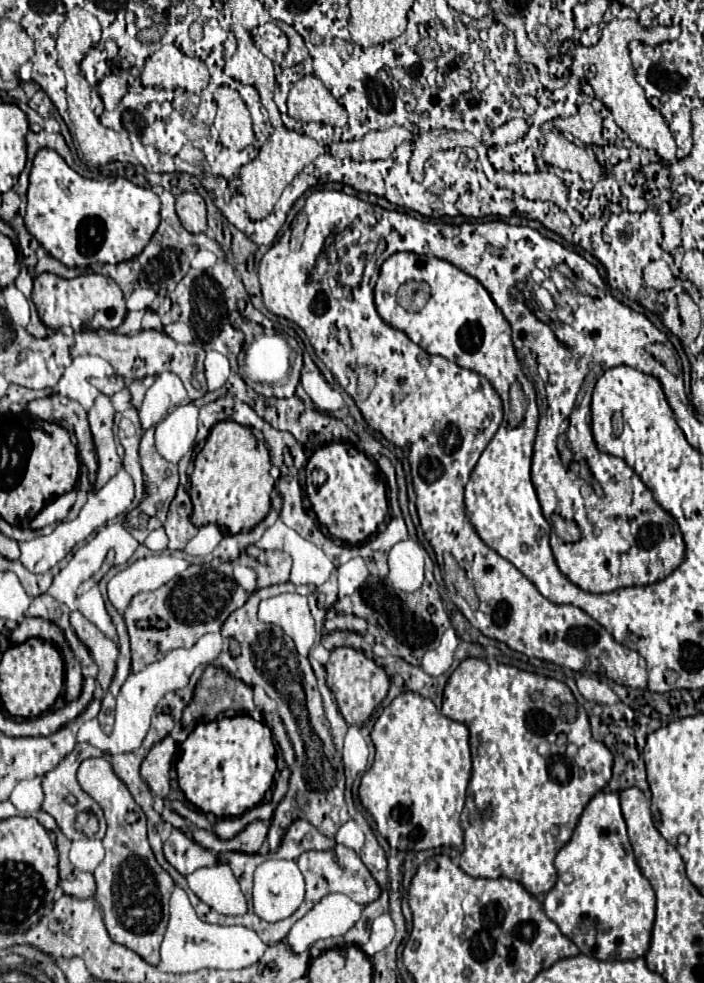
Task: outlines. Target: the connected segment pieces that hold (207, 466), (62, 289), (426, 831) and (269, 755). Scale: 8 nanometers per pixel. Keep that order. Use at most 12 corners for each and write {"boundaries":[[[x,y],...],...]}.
{"boundaries":[[[214,425],[190,475],[194,525],[258,525],[274,479],[264,441]],[[96,273],[34,279],[32,301],[54,333],[114,331],[118,283]],[[412,691],[358,797],[398,851],[460,847],[466,725]],[[250,715],[198,723],[178,785],[200,811],[236,817],[276,773]]]}

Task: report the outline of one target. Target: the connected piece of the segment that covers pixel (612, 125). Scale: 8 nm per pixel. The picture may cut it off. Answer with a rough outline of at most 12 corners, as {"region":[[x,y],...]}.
{"region":[[611,115],[603,118],[603,137],[614,144],[618,126]]}

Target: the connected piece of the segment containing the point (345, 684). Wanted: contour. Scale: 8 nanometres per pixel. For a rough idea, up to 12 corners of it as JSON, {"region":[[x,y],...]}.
{"region":[[336,647],[326,681],[348,725],[362,727],[390,685],[354,647]]}

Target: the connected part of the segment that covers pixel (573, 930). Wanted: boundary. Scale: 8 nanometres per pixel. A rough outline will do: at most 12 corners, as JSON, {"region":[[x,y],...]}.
{"region":[[618,793],[590,799],[544,913],[580,953],[644,957],[656,897]]}

